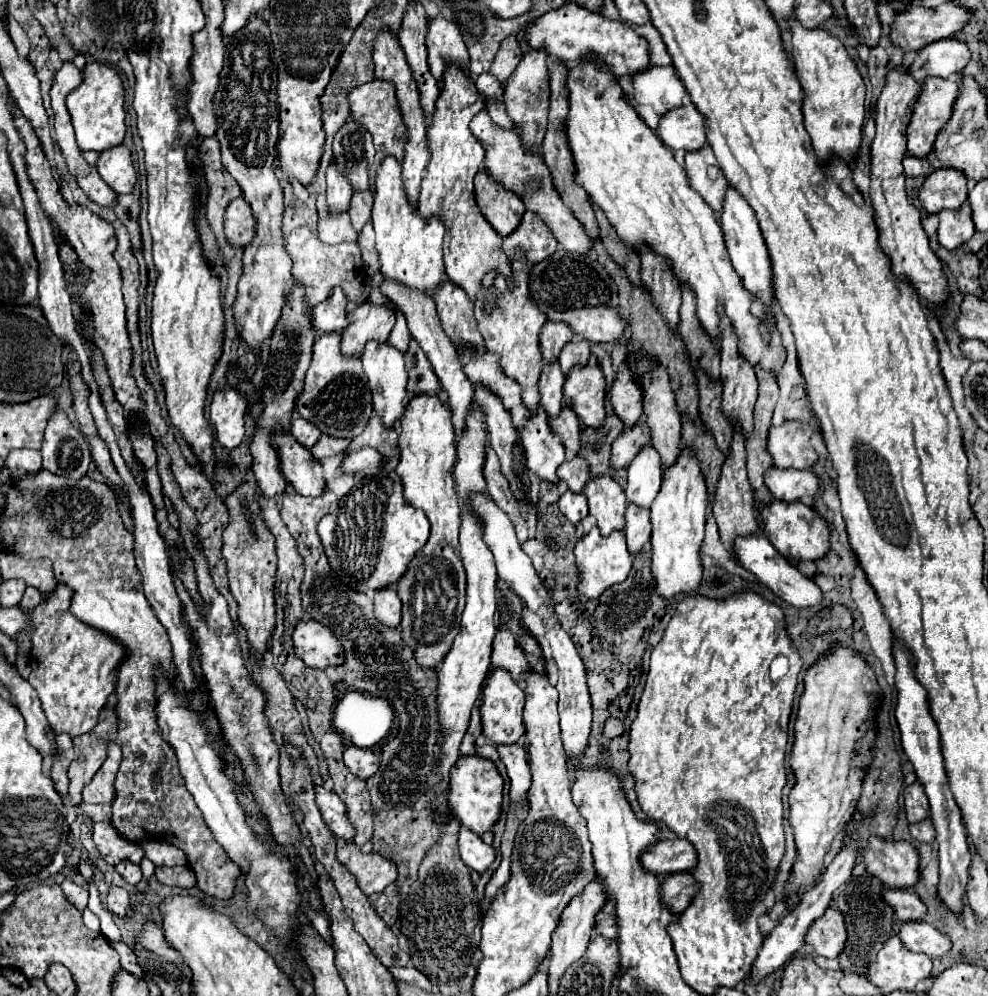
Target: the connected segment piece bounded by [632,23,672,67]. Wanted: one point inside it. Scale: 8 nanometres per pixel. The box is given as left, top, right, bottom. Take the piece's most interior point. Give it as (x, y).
(658, 55)

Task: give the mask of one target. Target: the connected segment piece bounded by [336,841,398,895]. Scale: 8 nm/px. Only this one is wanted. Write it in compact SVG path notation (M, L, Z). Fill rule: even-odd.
M350 841L338 849L336 857L342 865L346 865L346 869L350 869L350 873L358 881L358 887L366 895L384 891L398 877L392 861L386 861L386 857L382 855L378 857L378 853L362 853Z

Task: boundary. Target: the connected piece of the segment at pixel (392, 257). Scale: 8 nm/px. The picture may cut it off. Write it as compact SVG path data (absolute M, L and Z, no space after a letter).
M386 157L376 175L376 197L372 209L372 223L376 231L376 251L380 257L380 273L390 277L394 283L400 283L408 289L434 295L438 285L444 281L442 265L442 237L444 225L438 219L424 221L418 211L408 203L404 185L402 185L402 167L394 157Z

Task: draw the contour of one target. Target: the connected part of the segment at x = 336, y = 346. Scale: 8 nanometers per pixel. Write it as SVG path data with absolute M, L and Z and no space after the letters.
M324 333L314 341L312 363L304 379L304 389L298 397L298 413L330 437L352 439L366 427L372 415L372 393L362 371L360 359L350 359L340 353L340 335Z

